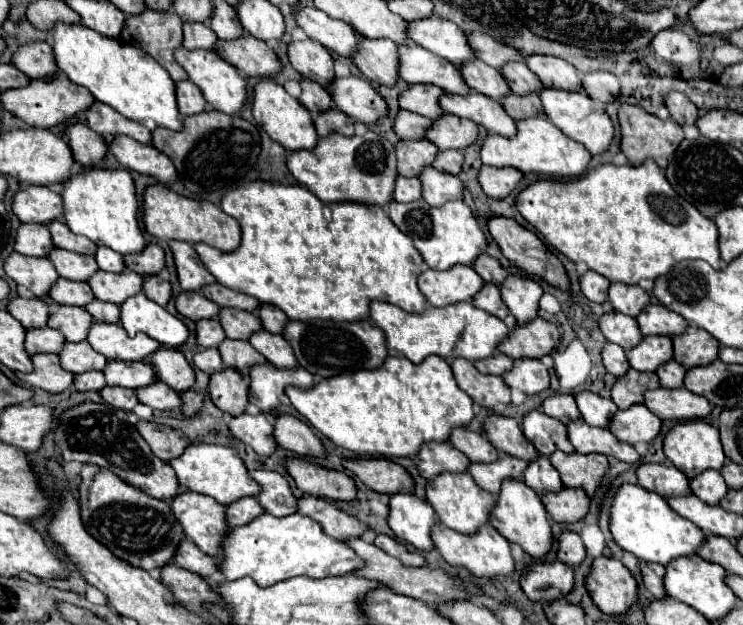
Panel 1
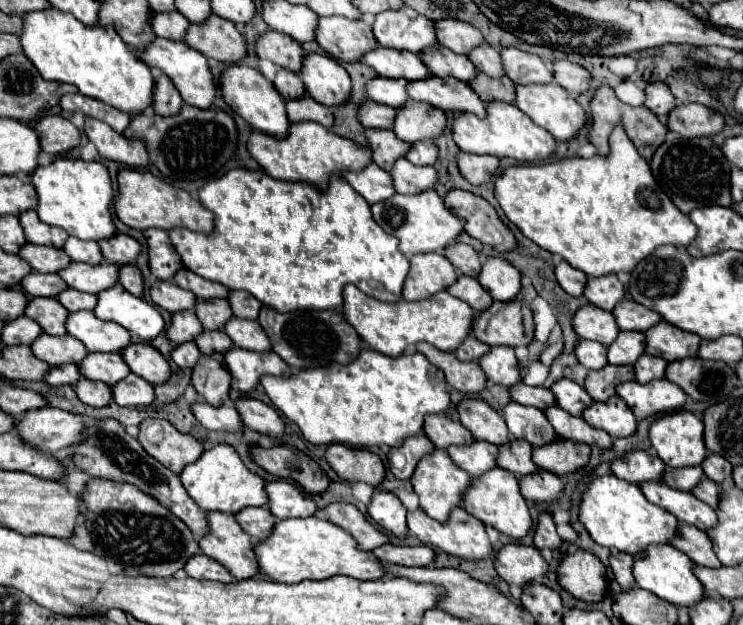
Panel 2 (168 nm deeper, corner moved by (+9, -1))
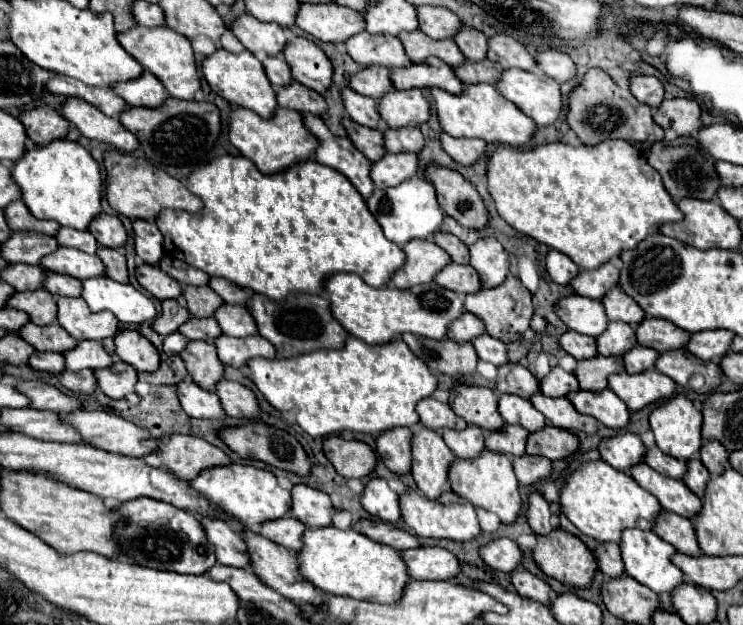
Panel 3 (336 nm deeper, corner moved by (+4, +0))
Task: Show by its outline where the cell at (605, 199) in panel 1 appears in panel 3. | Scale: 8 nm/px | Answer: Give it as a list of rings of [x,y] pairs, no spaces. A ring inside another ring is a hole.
[[[607,140],[599,146],[549,142],[531,150],[515,150],[513,146],[499,144],[493,154],[487,156],[487,190],[499,216],[509,226],[567,254],[583,270],[593,270],[609,262],[619,256],[619,250],[631,250],[661,224],[679,222],[683,218],[681,210],[663,188],[659,172],[647,166],[645,156],[623,140]]]

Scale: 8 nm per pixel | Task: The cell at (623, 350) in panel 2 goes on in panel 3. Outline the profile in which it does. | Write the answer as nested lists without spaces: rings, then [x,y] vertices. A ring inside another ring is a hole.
[[[609,322],[597,336],[597,352],[601,356],[621,356],[633,346],[637,346],[635,330],[625,322]]]

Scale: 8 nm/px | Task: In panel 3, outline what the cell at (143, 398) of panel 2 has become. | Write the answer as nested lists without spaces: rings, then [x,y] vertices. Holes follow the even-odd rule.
[[[113,358],[113,366],[95,370],[95,380],[101,392],[105,392],[109,398],[125,398],[129,392],[133,392],[133,386],[137,382],[137,372],[127,362]]]

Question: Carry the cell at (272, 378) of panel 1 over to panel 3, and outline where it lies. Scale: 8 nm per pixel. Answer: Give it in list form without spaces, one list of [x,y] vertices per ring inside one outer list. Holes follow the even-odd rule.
[[[227,334],[217,336],[215,340],[217,352],[219,352],[219,360],[223,364],[229,364],[233,368],[241,368],[247,364],[249,358],[261,356],[261,358],[275,358],[275,348],[271,346],[271,342],[267,342],[263,336],[255,334],[249,338],[233,338]]]

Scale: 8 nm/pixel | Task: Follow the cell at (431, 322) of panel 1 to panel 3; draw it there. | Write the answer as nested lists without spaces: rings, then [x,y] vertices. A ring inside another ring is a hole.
[[[333,274],[325,278],[323,290],[329,298],[333,318],[339,318],[339,324],[345,326],[349,334],[361,338],[367,344],[387,344],[403,332],[443,340],[447,336],[449,322],[459,318],[463,312],[463,296],[441,288],[435,282],[411,286],[407,290],[399,290],[391,284],[371,288],[357,274]]]

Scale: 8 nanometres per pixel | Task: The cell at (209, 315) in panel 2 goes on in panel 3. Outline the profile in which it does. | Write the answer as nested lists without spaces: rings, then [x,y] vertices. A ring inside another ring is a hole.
[[[183,286],[181,296],[187,302],[189,314],[197,318],[213,316],[213,310],[217,310],[223,304],[219,294],[215,294],[209,286]]]

